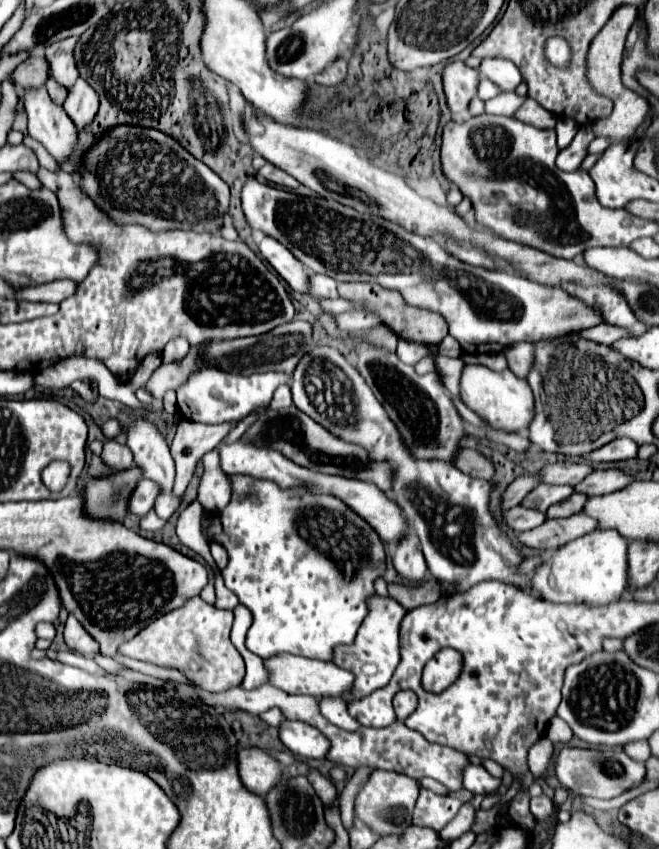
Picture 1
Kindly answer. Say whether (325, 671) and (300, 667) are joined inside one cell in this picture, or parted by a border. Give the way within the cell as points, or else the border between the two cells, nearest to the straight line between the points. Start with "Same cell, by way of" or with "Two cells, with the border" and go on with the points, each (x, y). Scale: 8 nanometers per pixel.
Same cell, by way of (313, 669)

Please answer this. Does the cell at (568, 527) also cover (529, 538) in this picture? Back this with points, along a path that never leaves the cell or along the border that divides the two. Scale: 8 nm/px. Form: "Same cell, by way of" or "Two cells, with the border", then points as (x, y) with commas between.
Same cell, by way of (566, 535), (559, 530)

